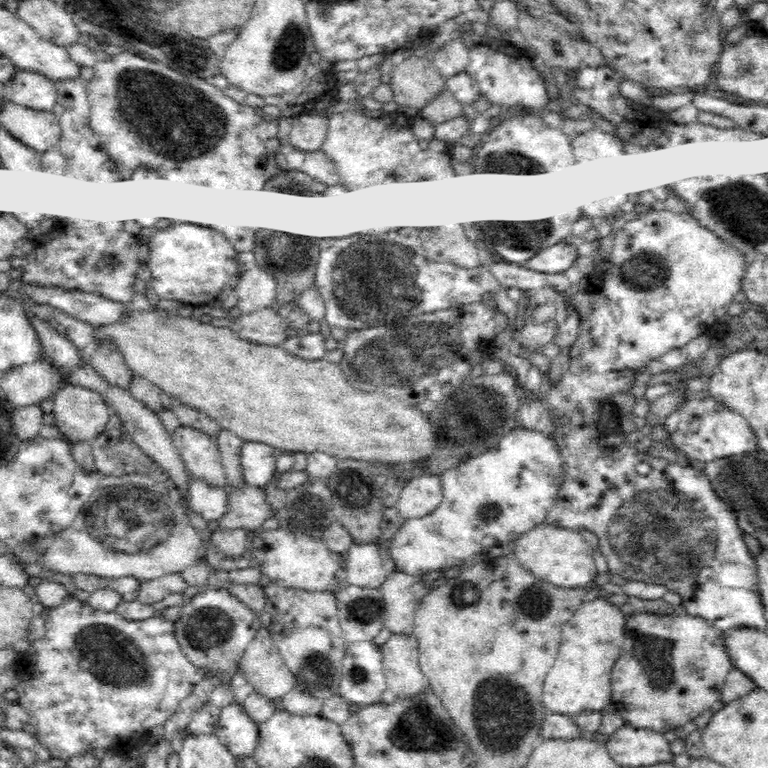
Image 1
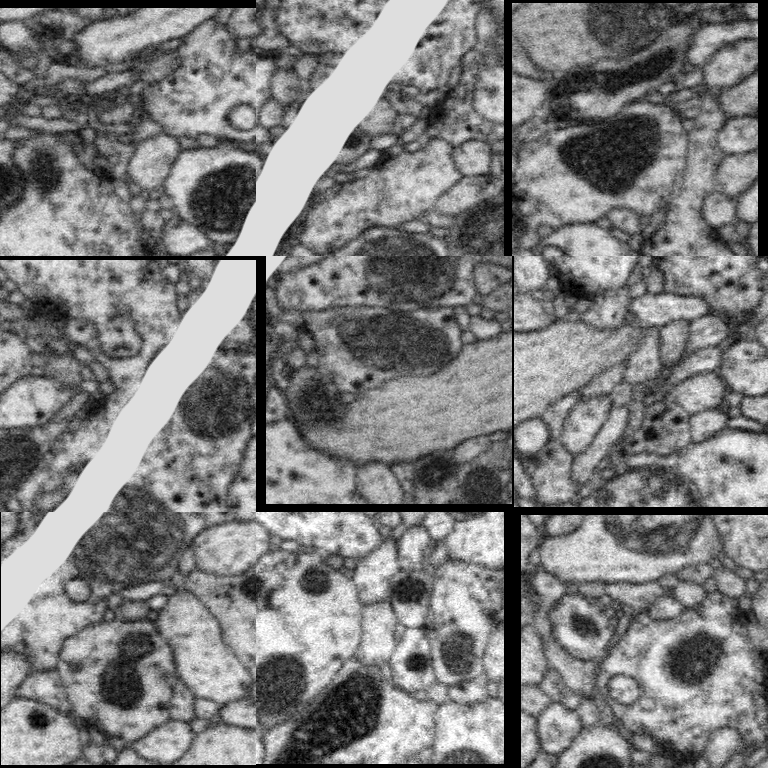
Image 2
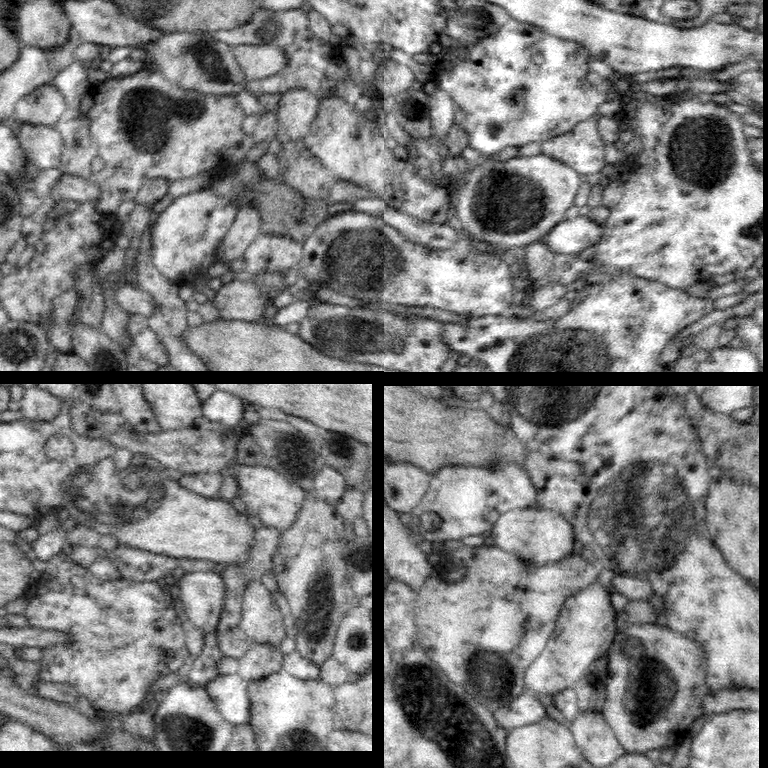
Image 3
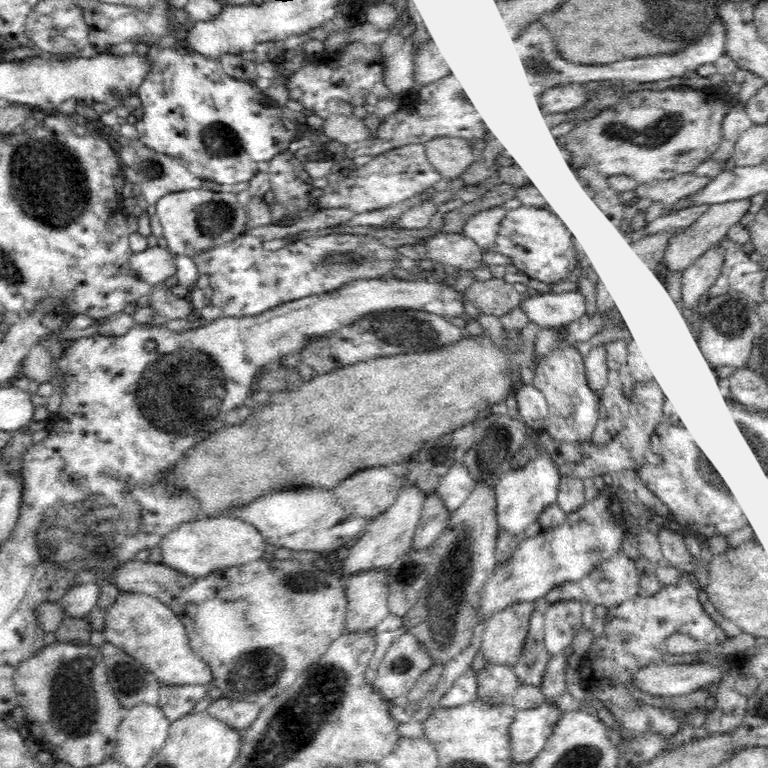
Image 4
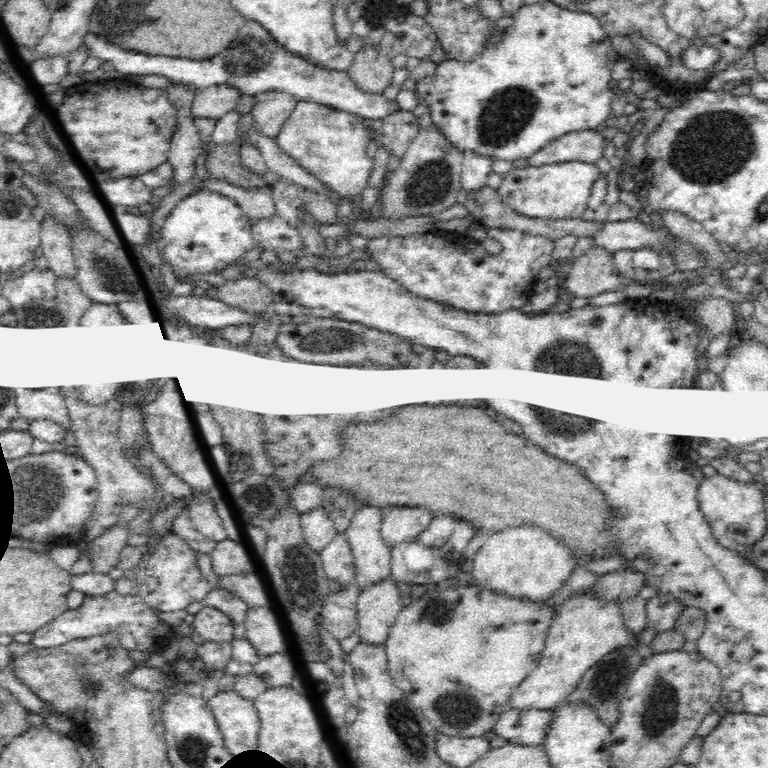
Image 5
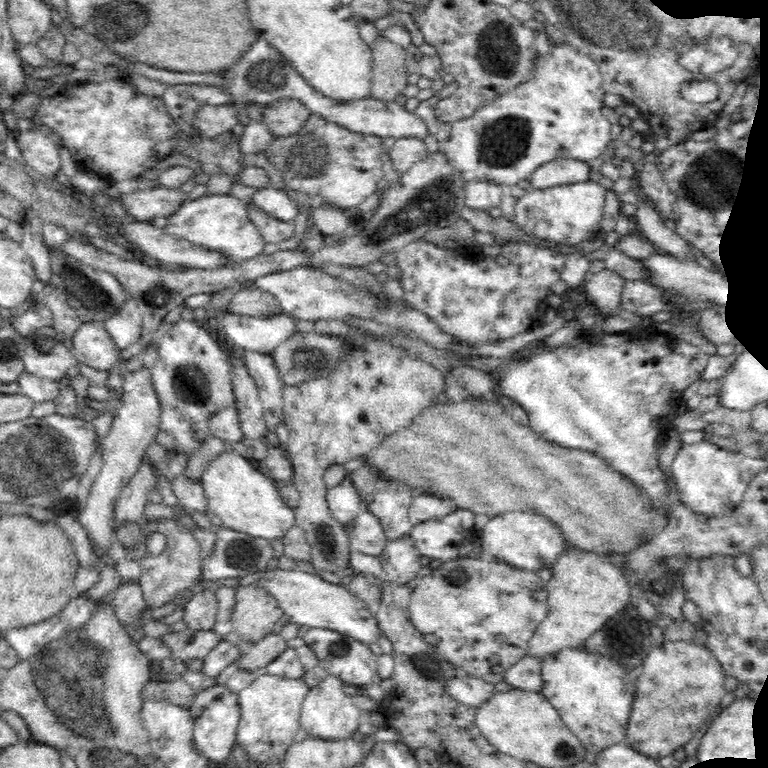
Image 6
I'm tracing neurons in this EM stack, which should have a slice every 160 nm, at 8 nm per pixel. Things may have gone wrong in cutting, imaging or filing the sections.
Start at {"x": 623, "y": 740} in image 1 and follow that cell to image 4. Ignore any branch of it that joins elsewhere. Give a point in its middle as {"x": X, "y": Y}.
{"x": 144, "y": 730}

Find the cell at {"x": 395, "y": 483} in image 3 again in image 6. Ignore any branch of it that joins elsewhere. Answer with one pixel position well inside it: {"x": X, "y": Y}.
{"x": 422, "y": 508}

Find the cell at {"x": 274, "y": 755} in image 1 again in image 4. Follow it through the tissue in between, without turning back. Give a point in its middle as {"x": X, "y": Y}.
{"x": 472, "y": 739}

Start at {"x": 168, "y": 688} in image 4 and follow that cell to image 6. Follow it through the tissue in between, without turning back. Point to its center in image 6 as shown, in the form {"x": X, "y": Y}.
{"x": 524, "y": 676}

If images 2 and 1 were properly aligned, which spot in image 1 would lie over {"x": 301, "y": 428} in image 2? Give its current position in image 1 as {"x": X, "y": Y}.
{"x": 494, "y": 437}

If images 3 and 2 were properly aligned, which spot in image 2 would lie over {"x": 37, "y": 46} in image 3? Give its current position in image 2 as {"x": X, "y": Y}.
{"x": 745, "y": 71}

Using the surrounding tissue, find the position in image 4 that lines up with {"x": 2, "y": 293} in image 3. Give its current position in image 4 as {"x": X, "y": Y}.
{"x": 755, "y": 268}

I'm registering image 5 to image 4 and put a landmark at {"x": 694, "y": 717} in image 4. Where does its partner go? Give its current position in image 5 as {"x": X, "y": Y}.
{"x": 88, "y": 713}

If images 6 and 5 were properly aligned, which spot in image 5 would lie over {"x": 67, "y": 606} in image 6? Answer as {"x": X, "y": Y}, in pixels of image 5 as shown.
{"x": 71, "y": 610}

